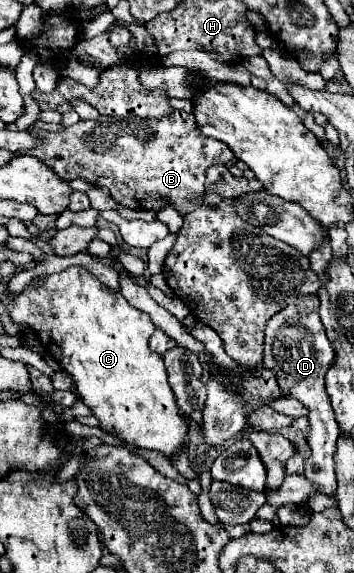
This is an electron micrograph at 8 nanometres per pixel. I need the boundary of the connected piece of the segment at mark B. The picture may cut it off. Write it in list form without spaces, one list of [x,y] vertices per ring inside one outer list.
[[[172,110],[170,116],[162,116],[162,118],[100,116],[98,120],[78,122],[74,126],[68,126],[64,132],[58,132],[58,134],[36,132],[36,130],[28,130],[28,132],[42,138],[42,146],[30,150],[28,154],[42,160],[64,182],[82,178],[92,186],[108,188],[110,196],[126,208],[142,208],[140,200],[144,198],[142,210],[160,210],[162,204],[172,204],[182,216],[194,212],[200,206],[200,202],[194,202],[194,198],[202,198],[206,170],[216,164],[226,164],[234,158],[232,150],[226,144],[212,138],[202,138],[194,116],[184,110]]]

